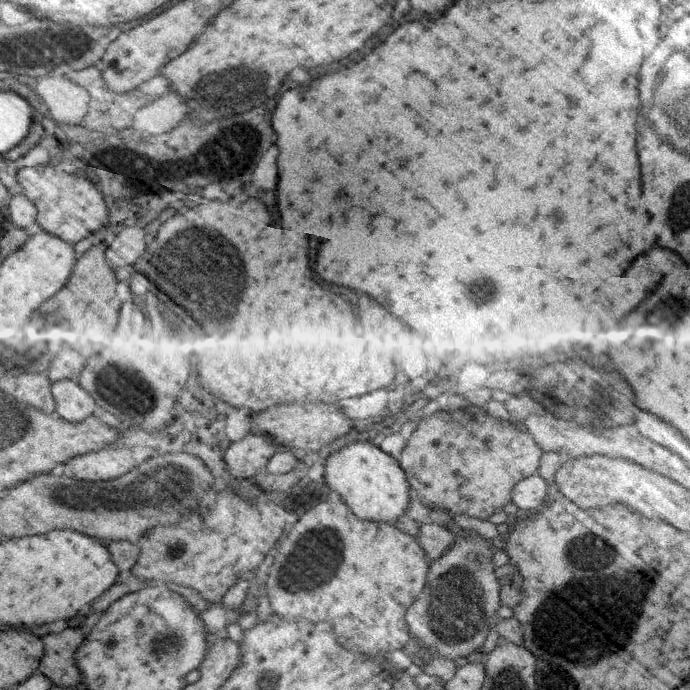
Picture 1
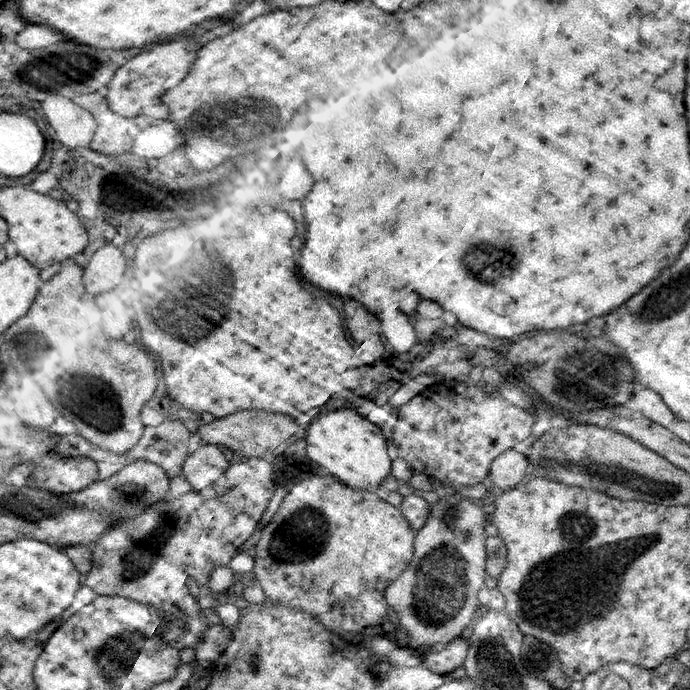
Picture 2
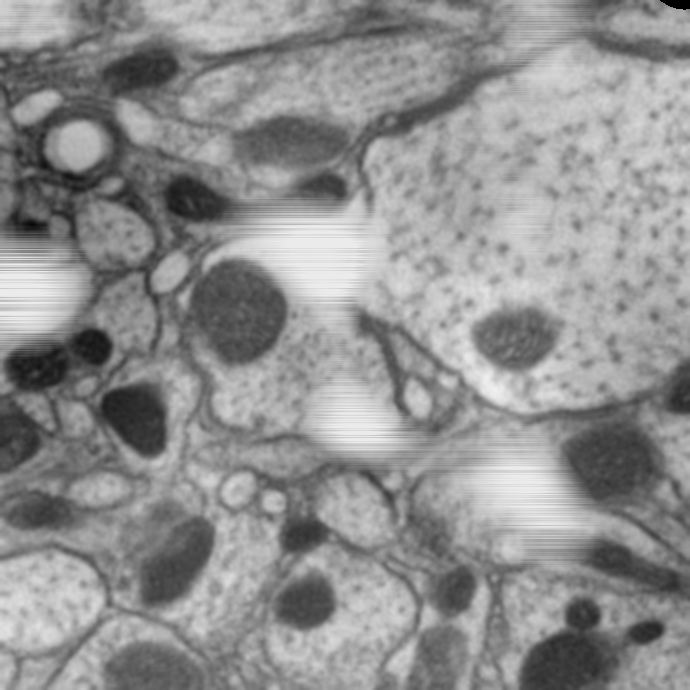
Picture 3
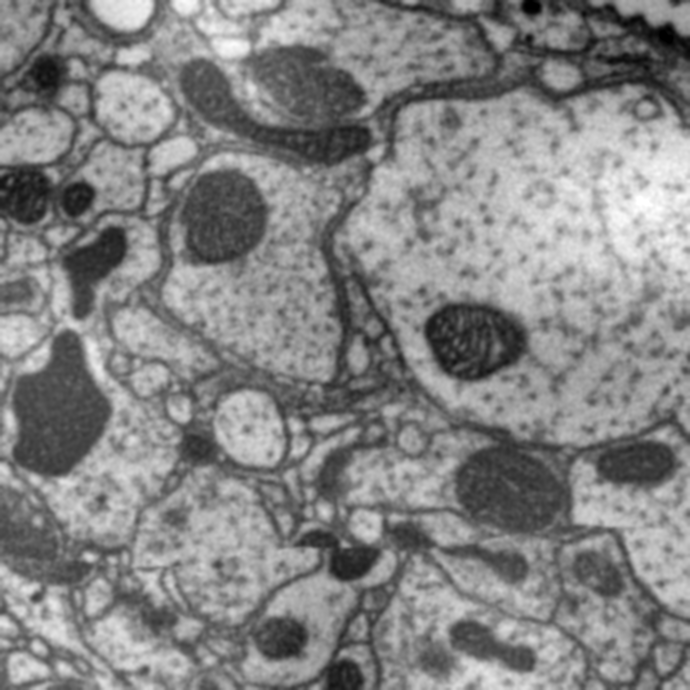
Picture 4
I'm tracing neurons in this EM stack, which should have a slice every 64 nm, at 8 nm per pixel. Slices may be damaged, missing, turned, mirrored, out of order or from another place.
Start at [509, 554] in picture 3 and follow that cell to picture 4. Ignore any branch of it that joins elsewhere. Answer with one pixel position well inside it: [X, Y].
[366, 525]

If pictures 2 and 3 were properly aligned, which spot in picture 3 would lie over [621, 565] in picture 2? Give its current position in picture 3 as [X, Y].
[623, 652]

